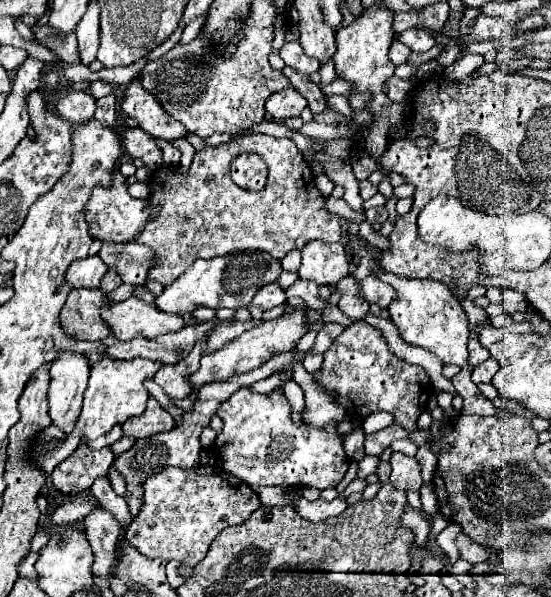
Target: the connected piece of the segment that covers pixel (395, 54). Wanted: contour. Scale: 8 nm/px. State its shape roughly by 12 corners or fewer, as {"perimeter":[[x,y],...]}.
{"perimeter":[[399,40],[392,42],[390,62],[400,66],[411,50]]}

